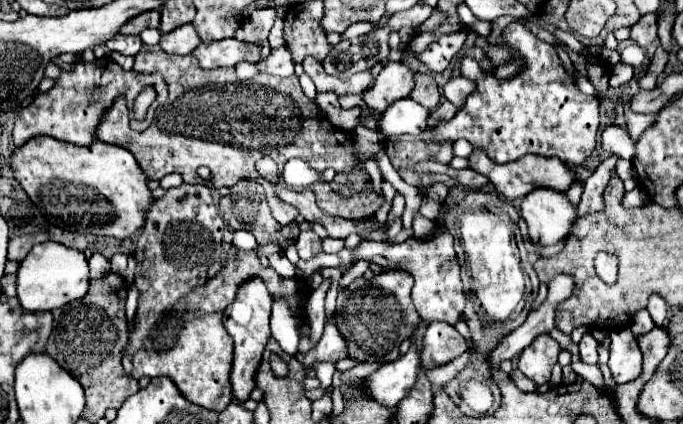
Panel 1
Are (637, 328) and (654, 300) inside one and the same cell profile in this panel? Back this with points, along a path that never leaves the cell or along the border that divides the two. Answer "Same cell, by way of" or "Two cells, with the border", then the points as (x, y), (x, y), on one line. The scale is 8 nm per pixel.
Two cells, with the border (646, 309), (649, 312), (651, 319), (655, 322), (656, 326)

